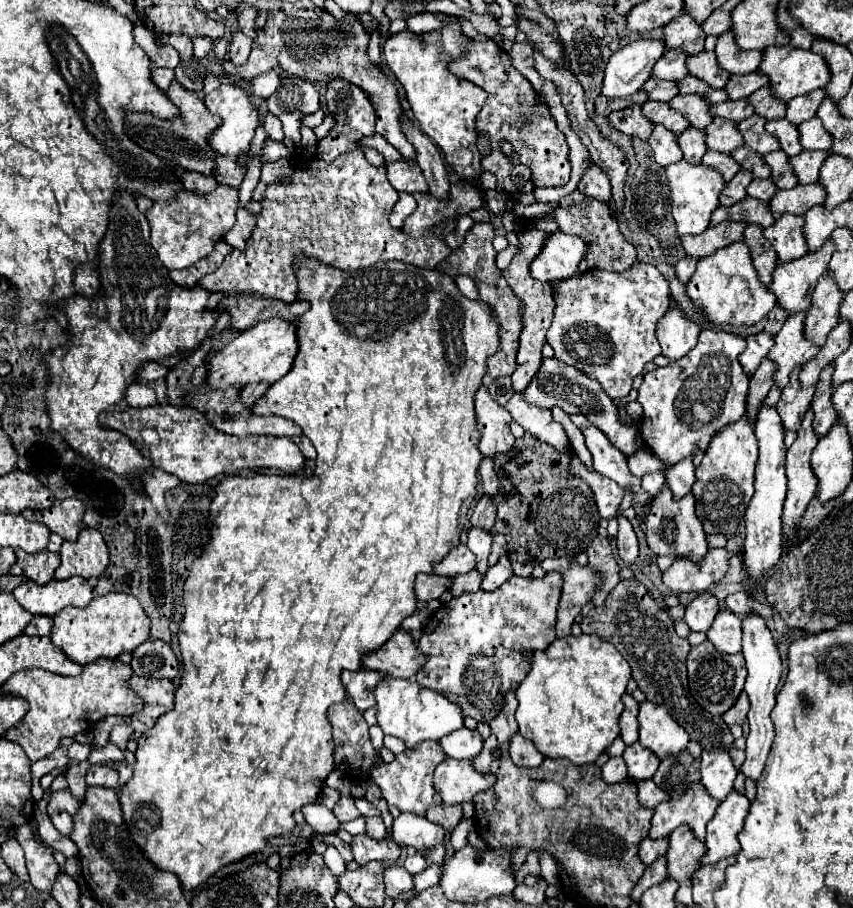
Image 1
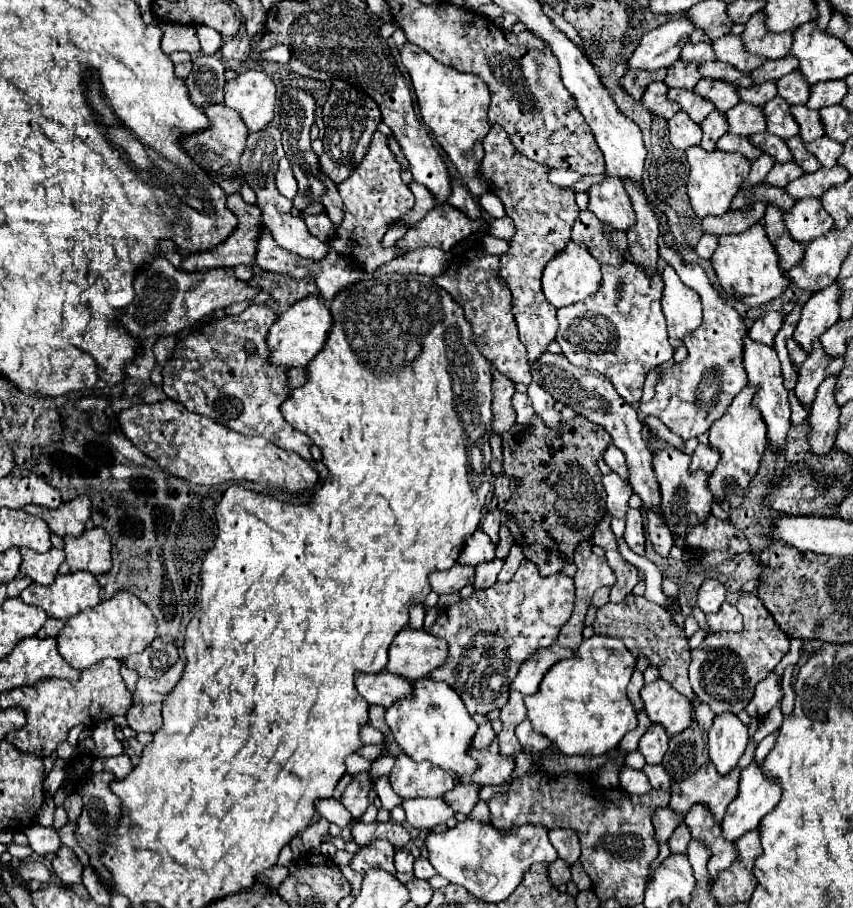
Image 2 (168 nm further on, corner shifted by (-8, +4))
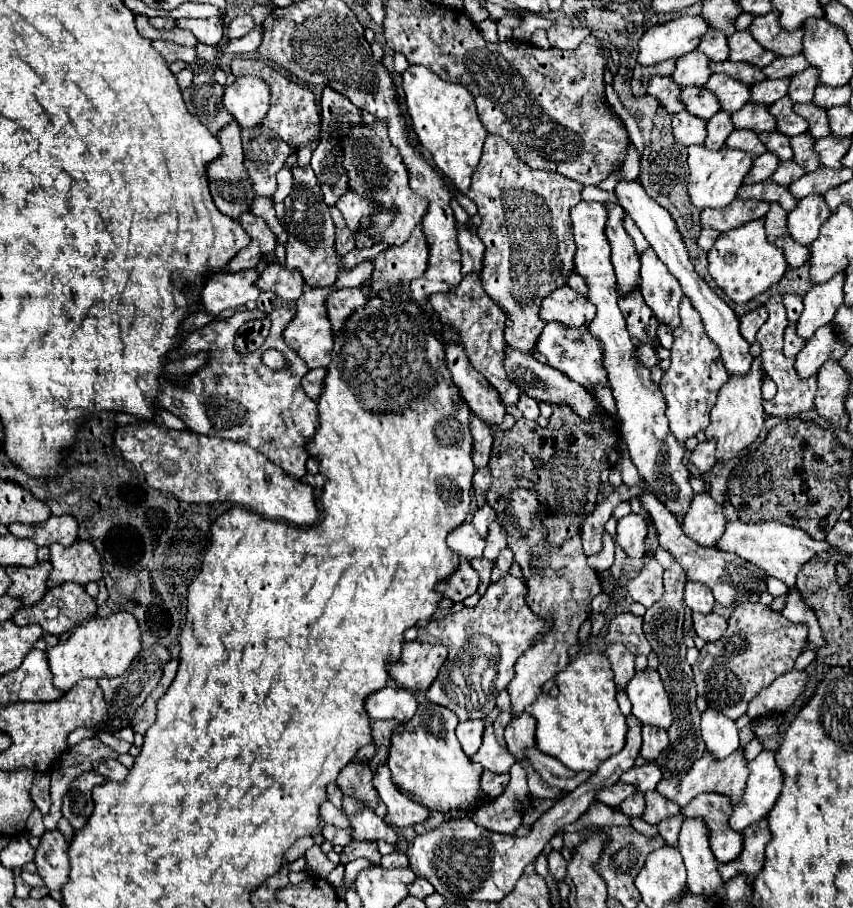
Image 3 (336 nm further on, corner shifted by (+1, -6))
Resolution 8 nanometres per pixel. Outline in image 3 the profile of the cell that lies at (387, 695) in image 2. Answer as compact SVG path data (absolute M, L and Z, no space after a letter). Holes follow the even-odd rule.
M385 686L367 696L365 710L373 720L407 722L417 710L417 700L409 690Z

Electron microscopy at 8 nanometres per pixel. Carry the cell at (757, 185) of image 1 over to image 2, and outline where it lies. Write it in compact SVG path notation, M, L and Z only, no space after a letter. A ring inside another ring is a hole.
M788 162L788 164L776 164L768 176L766 176L766 182L772 184L772 186L778 186L778 188L784 188L788 182L792 182L794 178L802 176L802 168L798 168L798 164L794 162Z

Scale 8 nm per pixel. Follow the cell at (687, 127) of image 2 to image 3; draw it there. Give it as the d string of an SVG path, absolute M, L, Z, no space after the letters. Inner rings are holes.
M689 112L673 114L673 140L683 146L703 144L705 140L705 122L693 118Z

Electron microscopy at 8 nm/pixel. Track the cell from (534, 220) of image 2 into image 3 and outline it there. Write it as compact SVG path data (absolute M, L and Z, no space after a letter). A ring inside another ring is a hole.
M489 136L483 144L483 156L467 192L483 216L477 228L477 236L485 244L481 282L485 292L507 314L505 340L509 348L523 354L533 354L541 336L541 330L537 330L541 300L557 286L563 286L567 272L575 268L569 208L581 200L581 188L581 184L561 174L525 166L503 138Z

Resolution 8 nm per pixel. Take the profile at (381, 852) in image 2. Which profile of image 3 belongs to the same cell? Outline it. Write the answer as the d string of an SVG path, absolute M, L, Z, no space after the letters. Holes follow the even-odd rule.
M351 840L341 852L341 864L347 864L355 858L367 858L371 864L377 866L381 860L381 854L377 850L377 844L373 844L373 842L353 842Z

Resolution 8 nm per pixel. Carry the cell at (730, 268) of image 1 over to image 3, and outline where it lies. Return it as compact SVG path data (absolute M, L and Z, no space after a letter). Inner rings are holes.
M753 220L741 228L719 234L715 246L707 254L709 258L709 274L715 284L735 302L747 304L755 296L767 292L773 284L777 284L785 274L785 258L781 250L777 250L765 236L763 220Z

